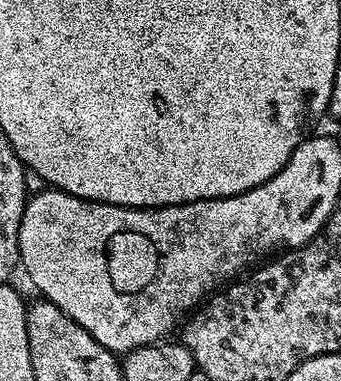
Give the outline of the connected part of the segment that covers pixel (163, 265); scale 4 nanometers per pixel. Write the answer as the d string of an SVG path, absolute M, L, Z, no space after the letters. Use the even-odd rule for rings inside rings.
M307 137L294 150L288 165L284 165L284 169L280 169L280 173L276 173L276 177L264 181L264 185L260 185L256 189L232 197L224 197L223 199L201 199L200 201L181 203L171 207L117 207L107 203L90 203L86 199L69 195L57 189L42 190L38 194L31 194L27 198L26 208L20 221L18 257L21 270L26 270L27 277L34 282L35 289L42 294L39 296L45 302L56 305L56 309L64 309L64 313L68 313L68 317L72 317L72 321L76 321L76 325L80 325L91 337L96 341L100 341L100 345L104 345L104 349L115 353L125 353L135 351L141 347L151 346L169 336L166 334L173 329L174 322L178 318L181 320L187 313L193 312L211 293L217 292L223 285L229 284L235 277L241 276L247 270L245 267L249 263L255 262L254 264L257 264L263 257L269 256L282 248L302 247L309 239L318 236L320 230L320 215L318 219L318 170L321 167L322 143L318 139Z

